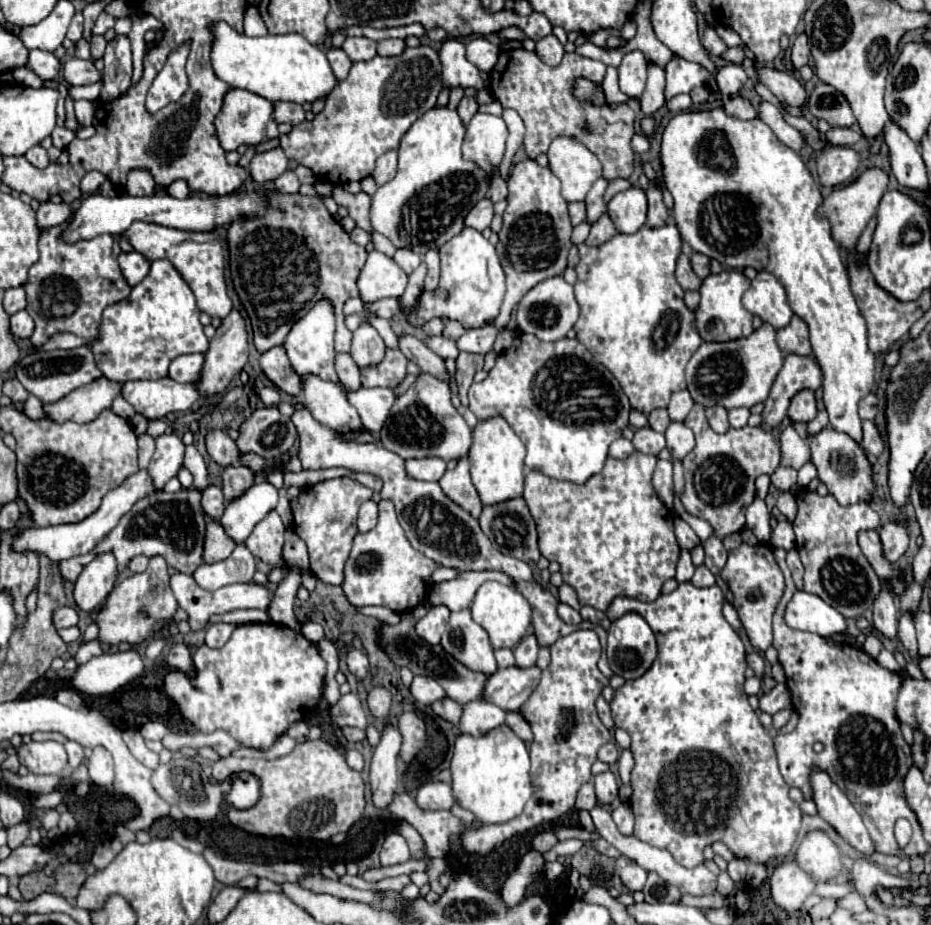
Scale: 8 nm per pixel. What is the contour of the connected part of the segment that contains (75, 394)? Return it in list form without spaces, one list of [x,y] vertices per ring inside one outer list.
[[[101,376],[69,392],[65,398],[53,404],[45,404],[45,414],[55,422],[65,422],[65,420],[91,422],[93,418],[97,418],[97,414],[101,414],[101,410],[111,408],[111,402],[119,394],[121,394],[121,384]]]

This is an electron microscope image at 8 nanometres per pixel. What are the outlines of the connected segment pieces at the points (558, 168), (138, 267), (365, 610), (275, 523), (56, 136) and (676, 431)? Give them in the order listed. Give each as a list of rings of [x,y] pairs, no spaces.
[[[555,138],[551,142],[551,146],[549,146],[547,158],[549,158],[551,172],[563,184],[563,198],[567,202],[581,202],[581,200],[585,200],[585,194],[589,192],[593,182],[601,176],[601,162],[597,160],[597,156],[593,152],[585,150],[585,146],[581,146],[581,142],[573,142],[573,138]]]
[[[121,252],[119,254],[119,268],[129,286],[137,286],[147,276],[149,264],[151,262],[147,258],[143,258],[139,252],[131,252],[131,254]]]
[[[364,606],[357,608],[357,610],[366,616],[378,619],[389,625],[395,625],[400,622],[400,614],[393,612],[385,606]]]
[[[271,510],[245,540],[245,546],[253,552],[253,556],[271,564],[273,568],[283,566],[283,532],[285,526],[275,510]]]
[[[57,126],[51,132],[51,136],[53,136],[53,146],[57,146],[59,150],[65,150],[65,146],[75,138],[75,132],[71,132],[71,130],[63,128],[63,126]]]
[[[671,422],[665,432],[665,440],[673,460],[683,460],[695,446],[693,432],[683,422]]]

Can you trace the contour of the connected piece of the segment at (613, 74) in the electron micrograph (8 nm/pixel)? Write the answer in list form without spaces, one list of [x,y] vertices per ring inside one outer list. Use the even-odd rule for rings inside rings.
[[[607,68],[607,74],[605,74],[605,80],[603,80],[601,88],[603,88],[607,104],[621,104],[621,102],[631,100],[629,96],[621,94],[621,90],[617,86],[617,68]]]

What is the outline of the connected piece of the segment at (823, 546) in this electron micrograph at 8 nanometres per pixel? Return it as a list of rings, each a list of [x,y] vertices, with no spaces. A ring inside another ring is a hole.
[[[807,488],[795,494],[797,498],[797,518],[793,520],[793,530],[797,536],[797,550],[805,566],[805,592],[817,594],[829,606],[833,606],[845,618],[859,618],[873,606],[881,590],[881,578],[869,566],[867,558],[861,554],[857,544],[859,530],[873,530],[879,526],[877,512],[861,502],[853,506],[841,506],[833,496],[819,496]]]

